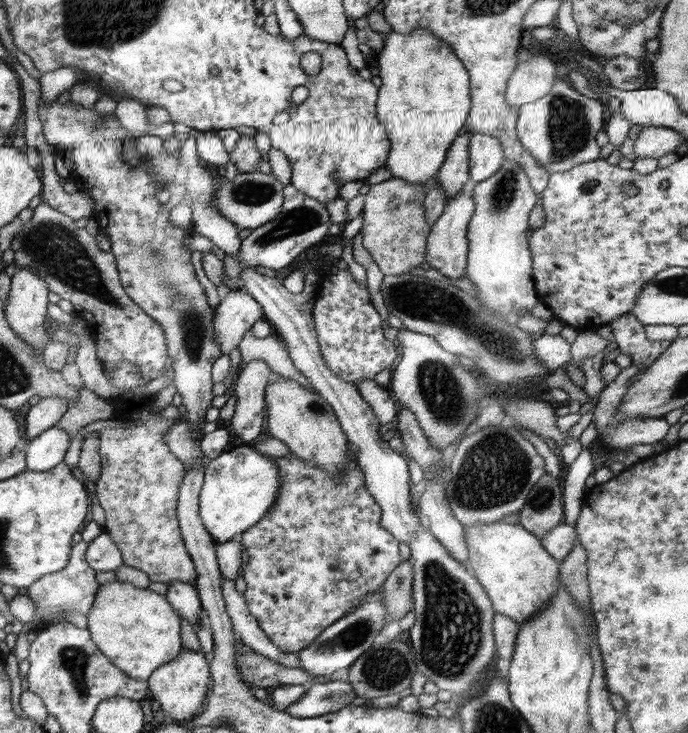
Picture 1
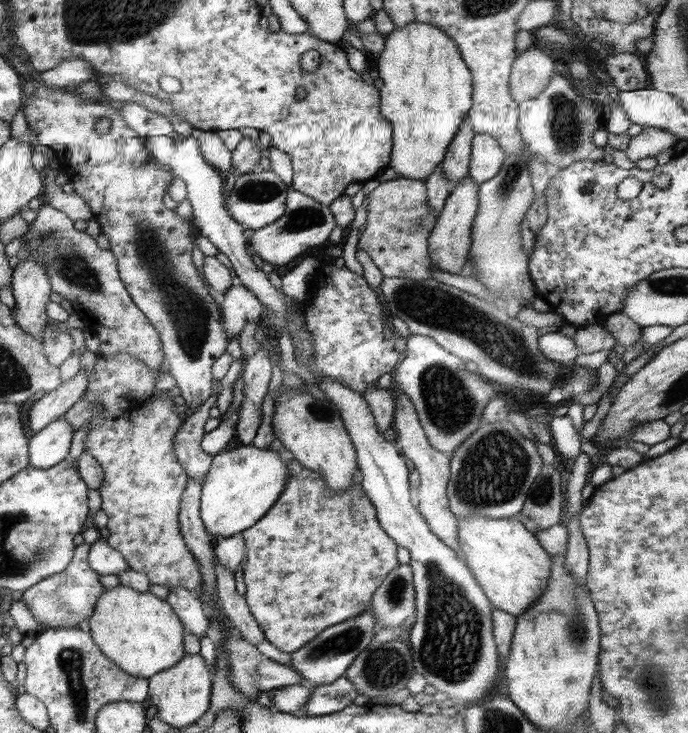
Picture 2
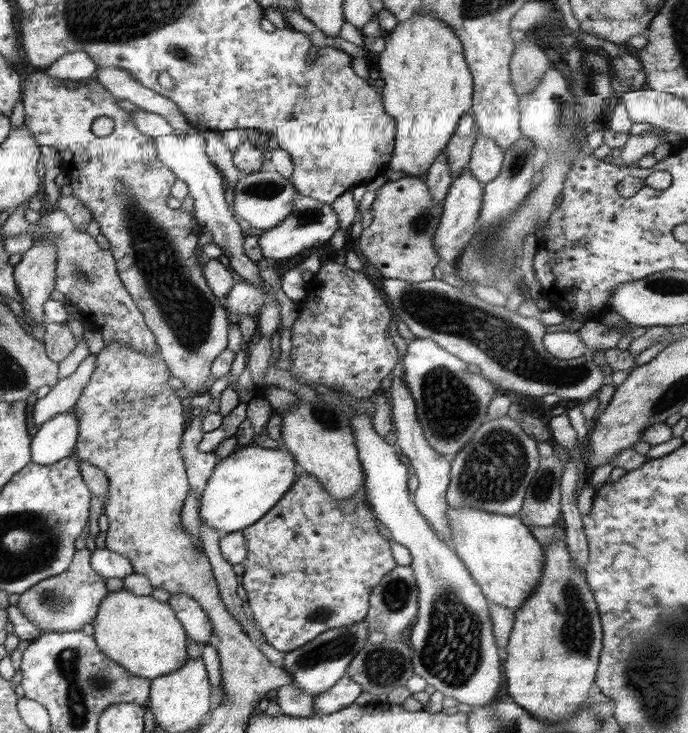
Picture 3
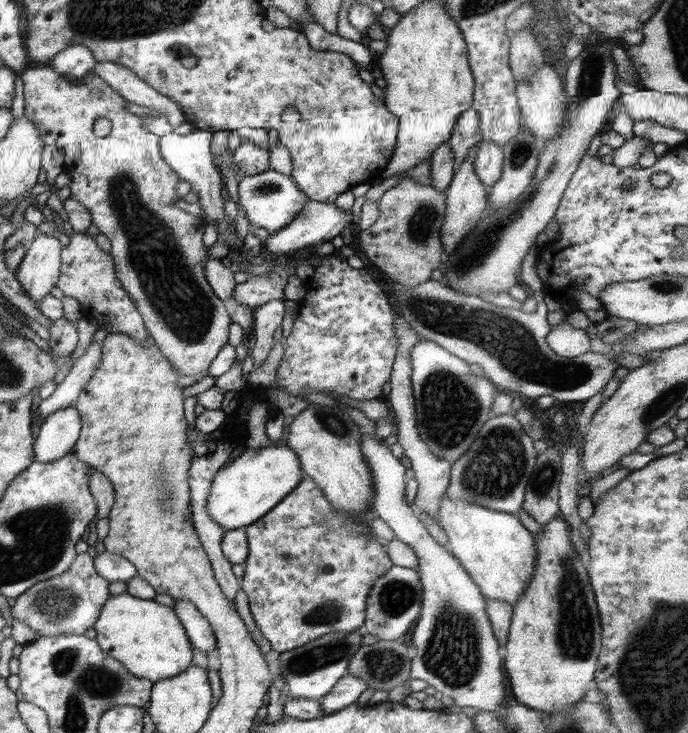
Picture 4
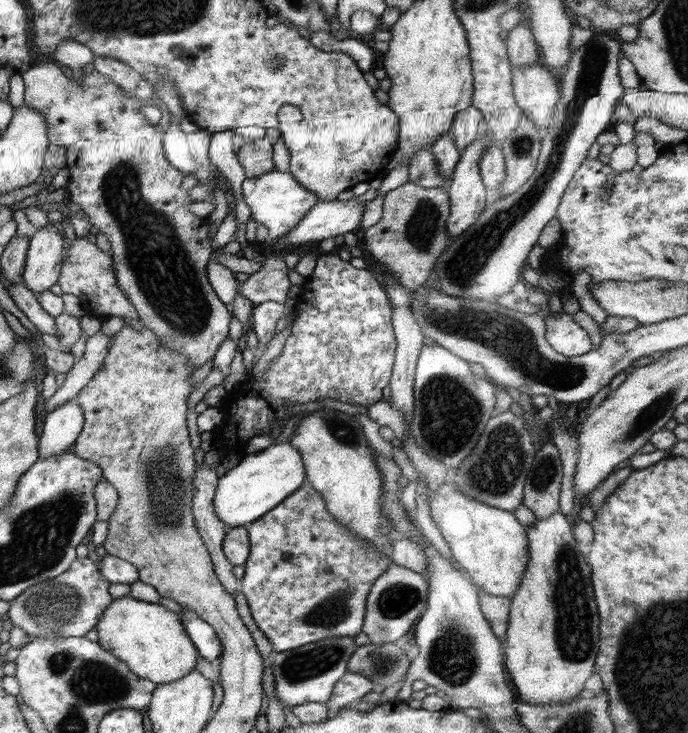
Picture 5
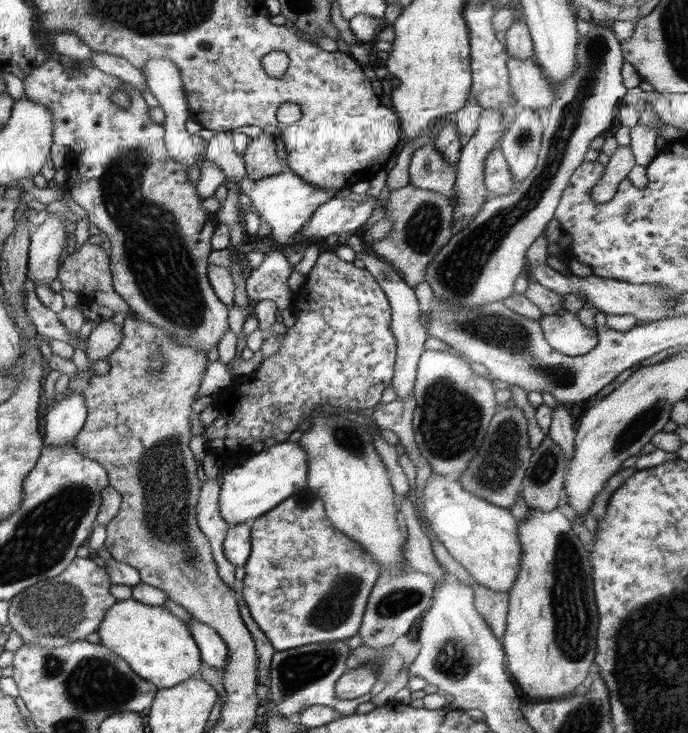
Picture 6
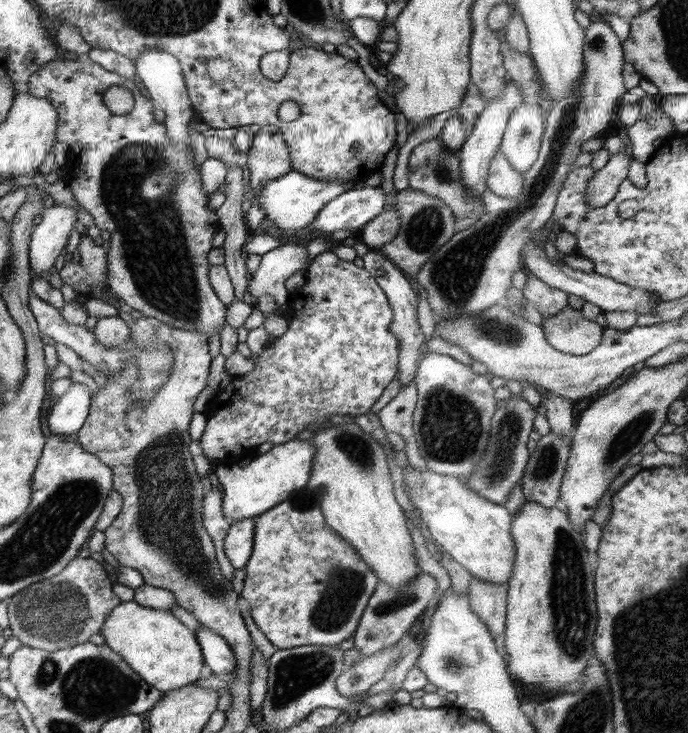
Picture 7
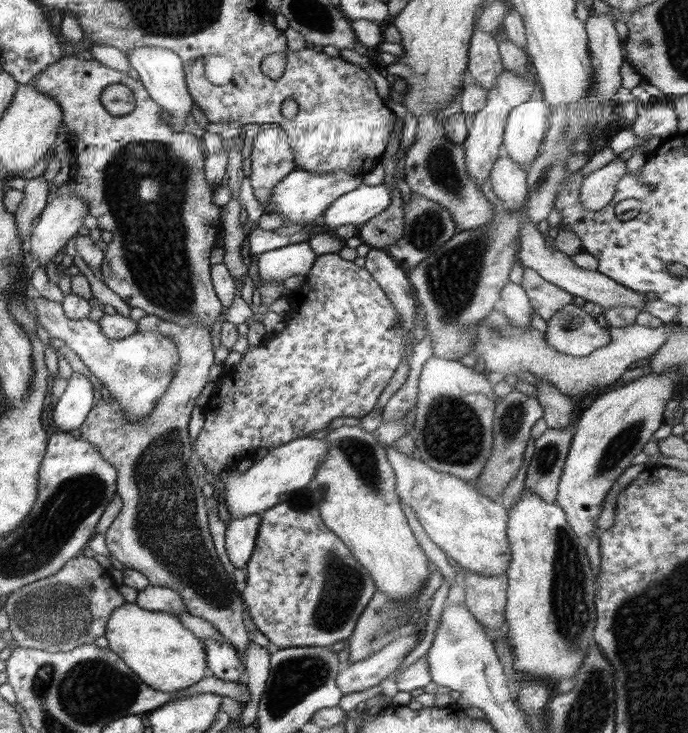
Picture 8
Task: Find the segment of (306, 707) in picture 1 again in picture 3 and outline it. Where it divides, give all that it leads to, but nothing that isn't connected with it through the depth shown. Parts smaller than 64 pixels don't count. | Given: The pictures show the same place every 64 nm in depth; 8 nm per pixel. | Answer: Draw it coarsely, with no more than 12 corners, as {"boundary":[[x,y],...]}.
{"boundary":[[348,676],[314,697],[314,714],[338,712],[362,692]]}

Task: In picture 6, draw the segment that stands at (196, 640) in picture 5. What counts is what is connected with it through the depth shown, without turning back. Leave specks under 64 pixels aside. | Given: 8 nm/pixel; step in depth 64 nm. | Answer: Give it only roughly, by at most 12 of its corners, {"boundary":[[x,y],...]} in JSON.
{"boundary":[[188,624],[202,662],[222,672],[228,647],[210,626]]}

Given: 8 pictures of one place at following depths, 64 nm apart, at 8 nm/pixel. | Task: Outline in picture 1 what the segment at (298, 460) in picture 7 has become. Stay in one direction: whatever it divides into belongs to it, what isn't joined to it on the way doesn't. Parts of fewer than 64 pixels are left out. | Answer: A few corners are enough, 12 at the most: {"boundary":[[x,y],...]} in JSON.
{"boundary":[[252,445],[205,468],[202,523],[216,545],[266,516],[278,465]]}

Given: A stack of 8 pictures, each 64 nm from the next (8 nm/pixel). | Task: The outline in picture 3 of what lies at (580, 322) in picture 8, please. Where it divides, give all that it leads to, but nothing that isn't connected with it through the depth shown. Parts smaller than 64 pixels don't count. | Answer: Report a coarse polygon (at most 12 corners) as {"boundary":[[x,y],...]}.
{"boundary":[[554,330],[542,341],[566,362],[589,354],[578,332]]}

